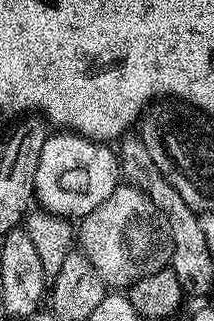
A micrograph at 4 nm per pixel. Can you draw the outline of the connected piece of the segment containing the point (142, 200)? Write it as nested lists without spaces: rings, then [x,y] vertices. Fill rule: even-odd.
[[[119,184],[111,192],[111,196],[107,196],[107,200],[103,200],[103,204],[95,208],[95,212],[80,219],[75,234],[80,253],[91,260],[99,276],[110,287],[128,288],[143,276],[151,276],[166,269],[171,254],[163,238],[161,243],[161,238],[157,235],[153,217],[155,218],[153,204],[141,187]]]

